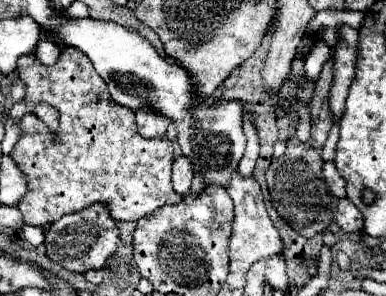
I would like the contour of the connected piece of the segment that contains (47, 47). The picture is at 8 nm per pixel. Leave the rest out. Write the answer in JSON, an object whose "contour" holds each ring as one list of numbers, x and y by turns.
{"contour":[[40,40,40,44,34,48,34,54,36,54,36,58,42,62,42,64,50,64,50,62,54,62,54,58,58,58,58,54,60,54,60,48,56,46,56,44,52,44,50,40]]}

